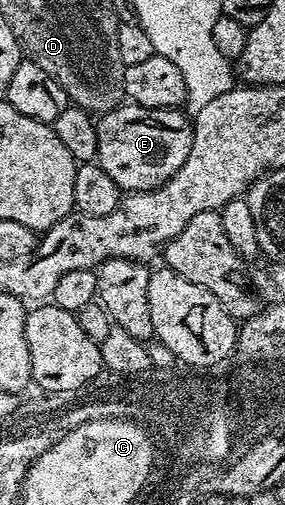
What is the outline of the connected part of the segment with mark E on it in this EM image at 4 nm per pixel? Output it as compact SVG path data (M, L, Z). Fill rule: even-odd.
M129 101L124 105L102 114L96 120L97 125L97 158L96 162L103 169L103 173L107 173L107 177L111 177L111 181L115 181L115 185L119 185L122 192L132 193L135 191L156 191L158 187L162 187L170 177L183 165L183 161L187 161L187 153L191 153L191 141L193 140L193 120L184 110L168 107L167 109L147 109L140 107L139 104Z

